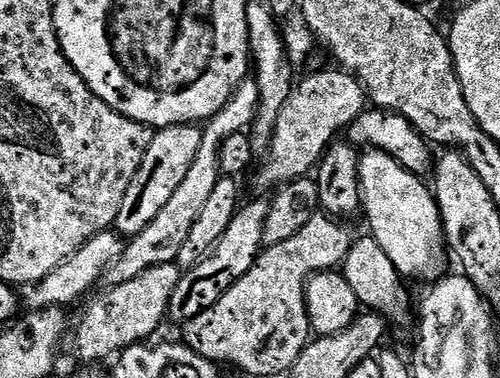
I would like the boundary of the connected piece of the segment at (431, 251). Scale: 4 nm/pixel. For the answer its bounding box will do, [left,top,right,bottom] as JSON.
[360,149,450,284]

